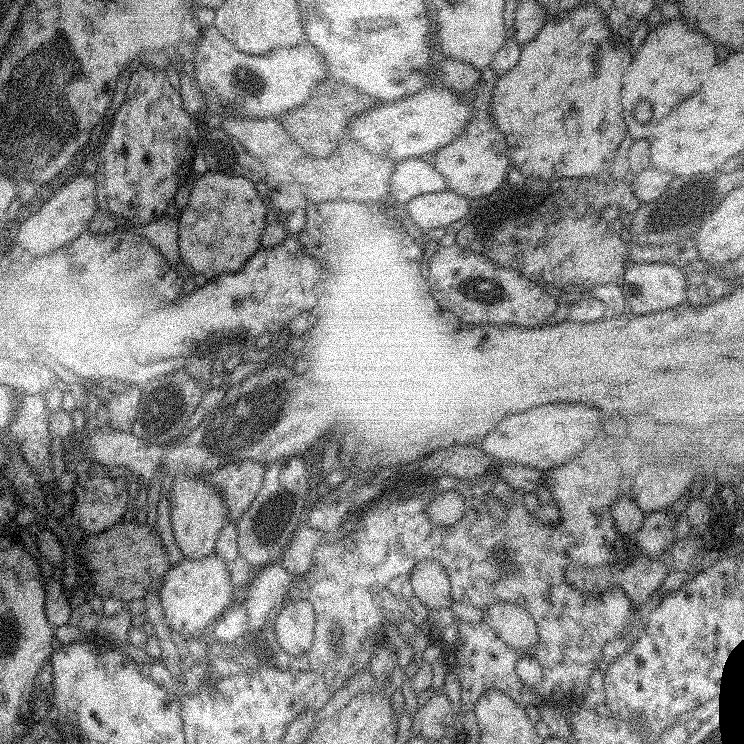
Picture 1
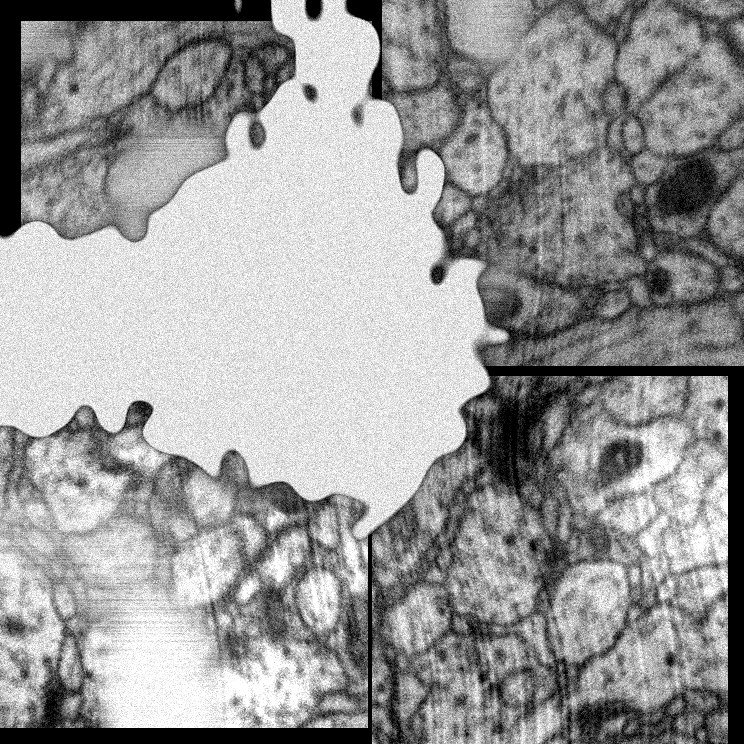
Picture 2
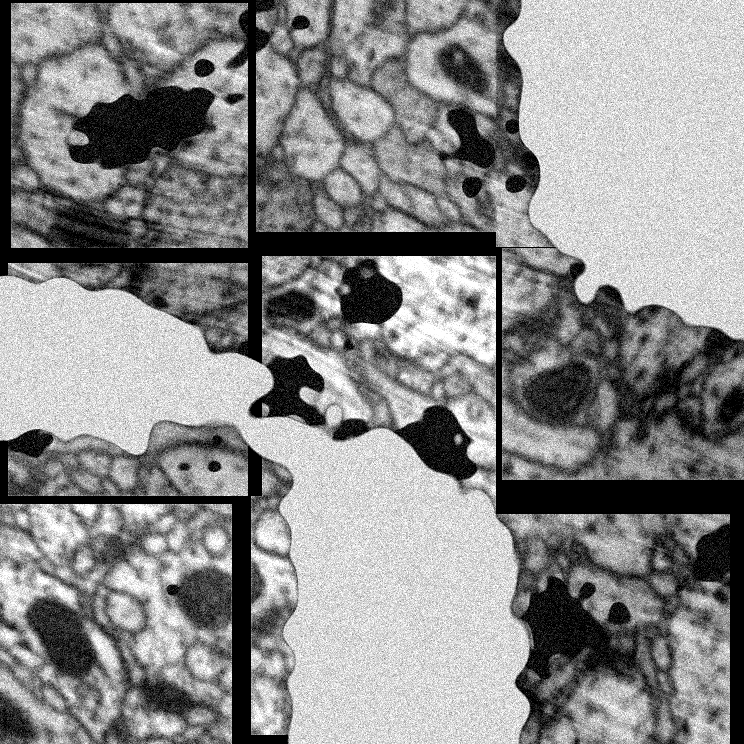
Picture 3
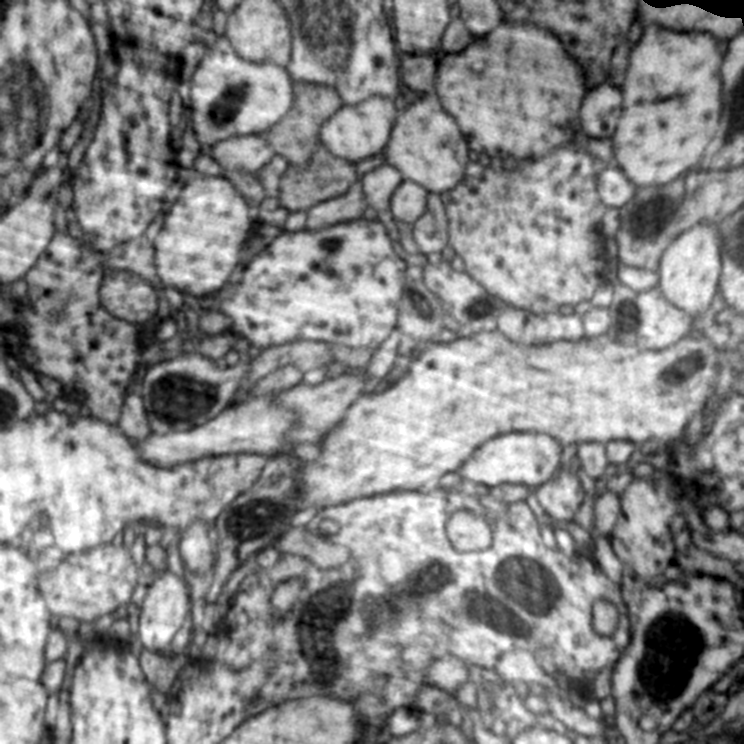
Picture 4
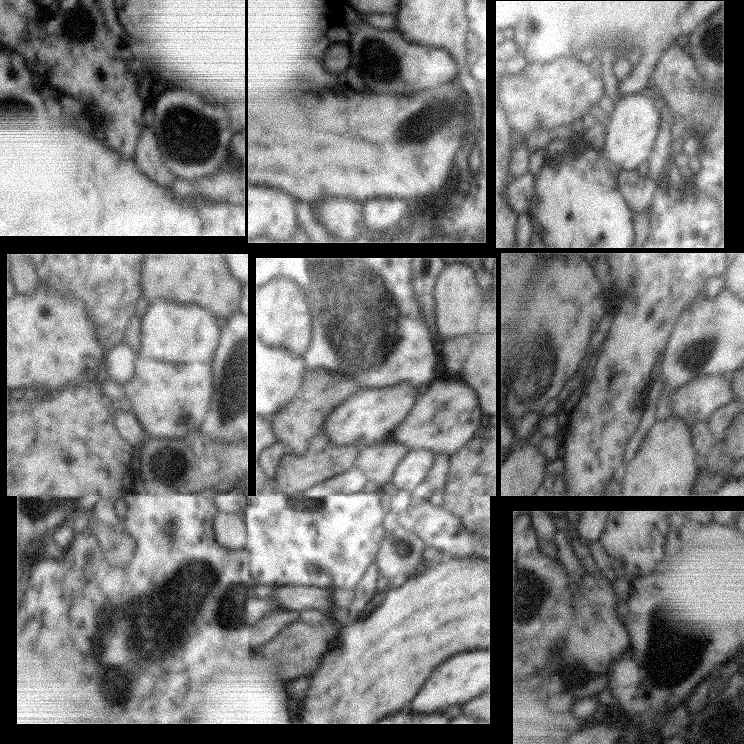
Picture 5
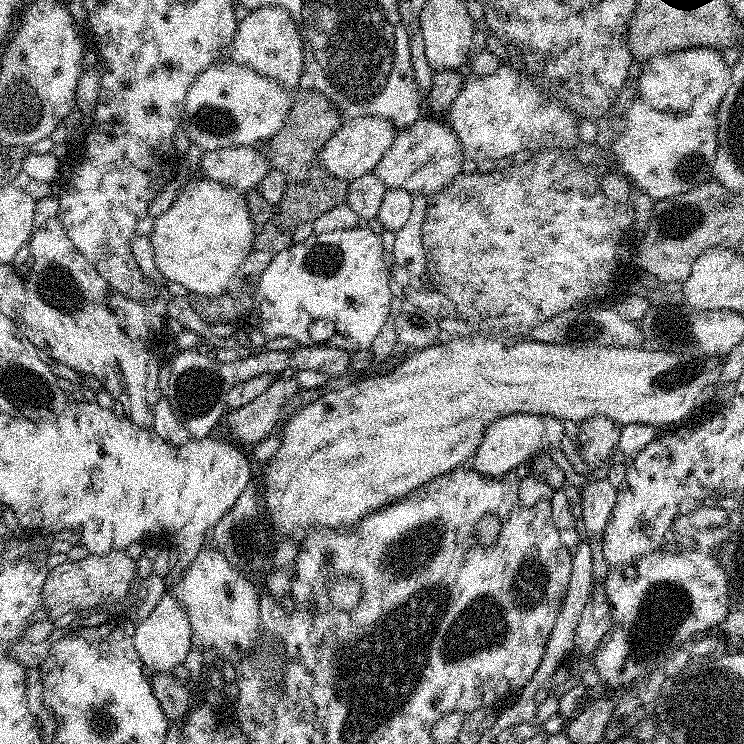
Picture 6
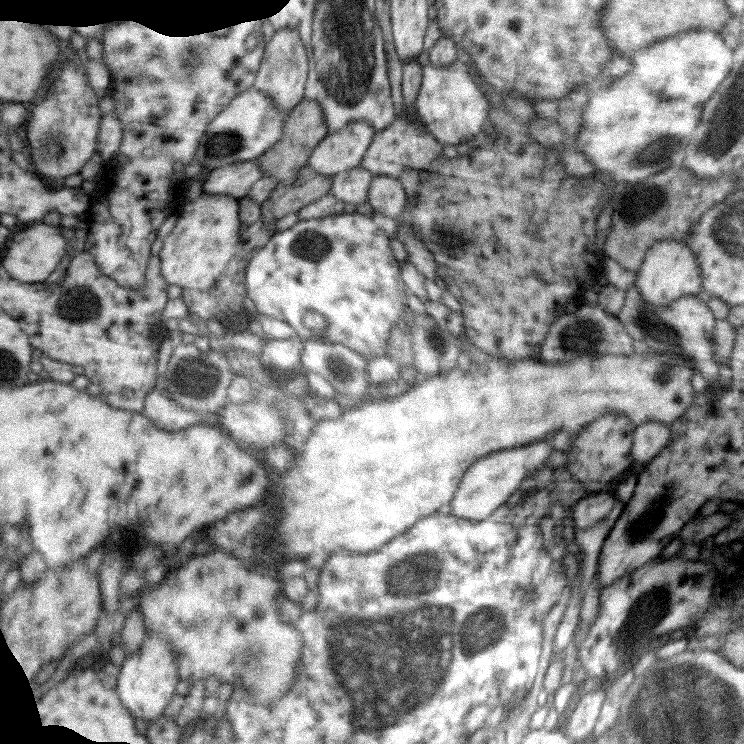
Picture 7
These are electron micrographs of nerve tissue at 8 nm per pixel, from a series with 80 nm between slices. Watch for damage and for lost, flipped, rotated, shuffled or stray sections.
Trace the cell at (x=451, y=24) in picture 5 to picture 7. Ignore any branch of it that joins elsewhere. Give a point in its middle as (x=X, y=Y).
(x=668, y=271)

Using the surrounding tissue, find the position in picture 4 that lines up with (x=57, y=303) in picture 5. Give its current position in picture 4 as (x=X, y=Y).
(x=521, y=52)

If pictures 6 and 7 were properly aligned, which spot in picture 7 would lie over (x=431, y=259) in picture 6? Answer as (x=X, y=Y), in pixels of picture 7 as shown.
(x=443, y=254)

